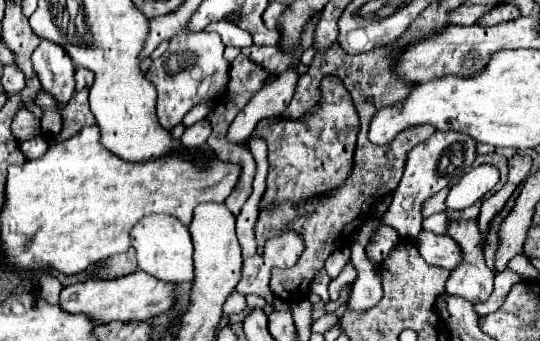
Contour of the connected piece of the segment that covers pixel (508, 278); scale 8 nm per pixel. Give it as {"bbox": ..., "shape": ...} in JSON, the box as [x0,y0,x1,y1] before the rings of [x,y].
{"bbox":[474,269,522,317],"shape":[[[504,269],[502,273],[498,273],[498,275],[496,275],[496,281],[494,281],[494,291],[492,291],[490,299],[488,299],[486,303],[474,305],[474,311],[476,311],[480,317],[486,315],[486,313],[496,311],[496,309],[504,303],[504,299],[506,299],[506,295],[508,295],[510,287],[516,285],[516,281],[522,281],[522,277],[516,275],[516,273],[510,271],[510,269]]]}

